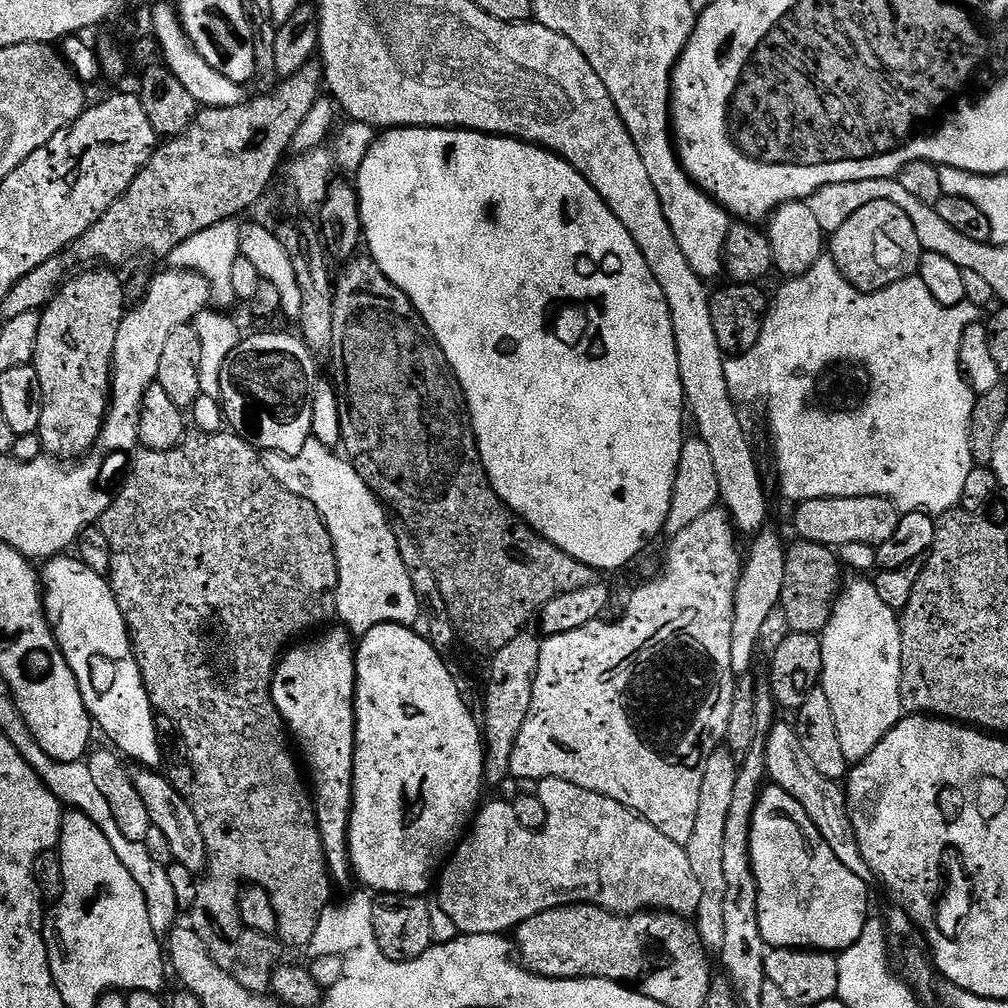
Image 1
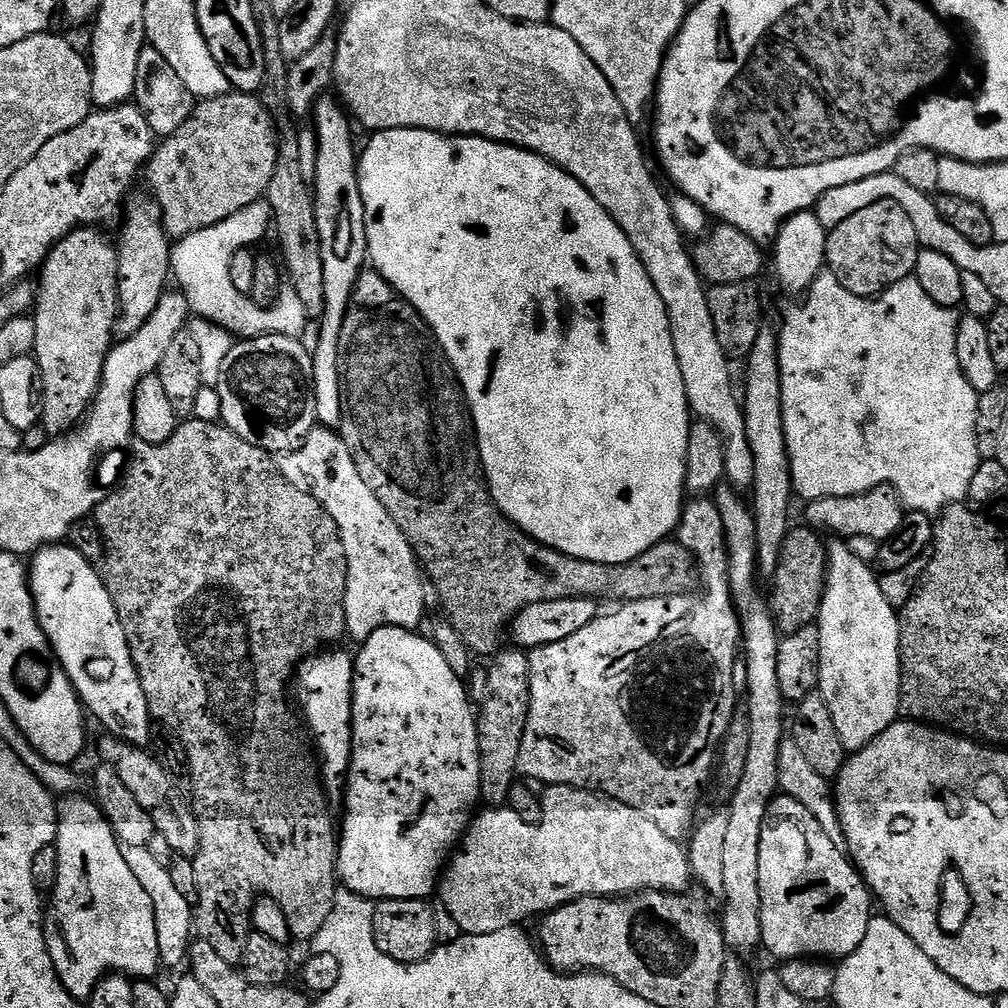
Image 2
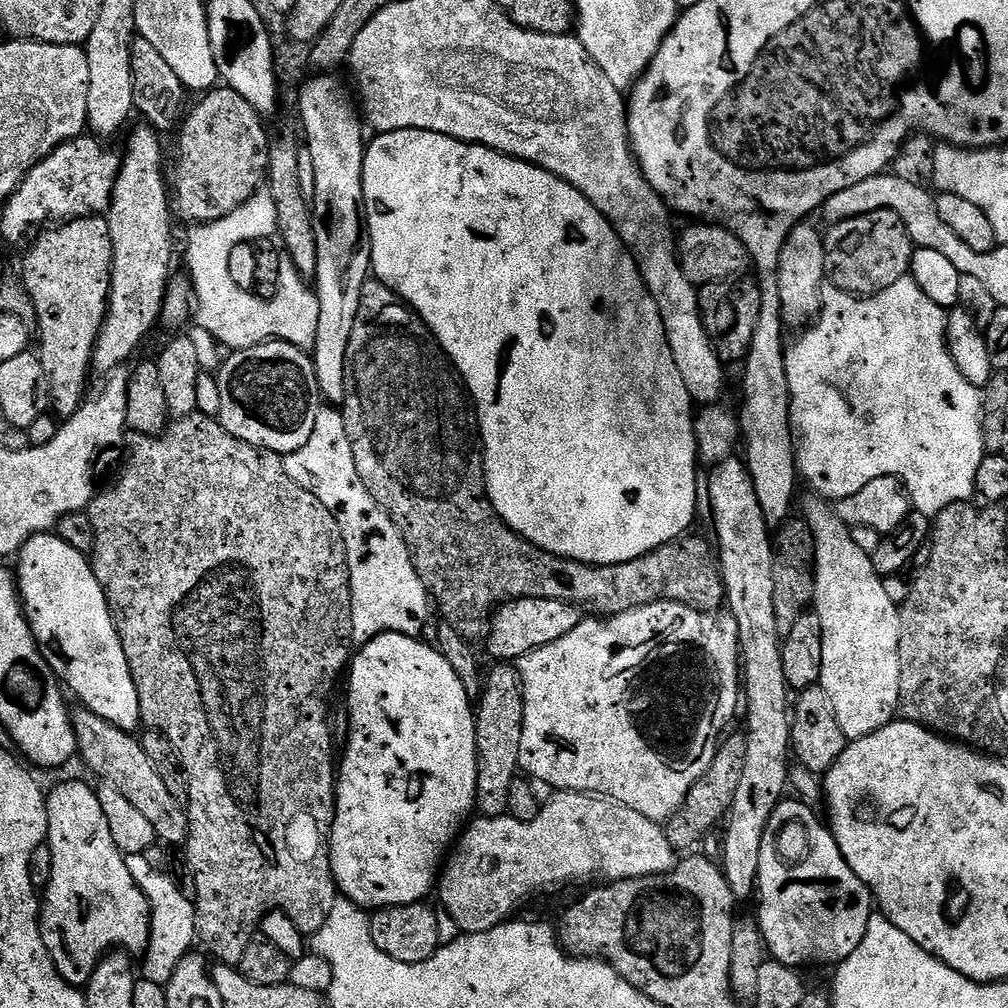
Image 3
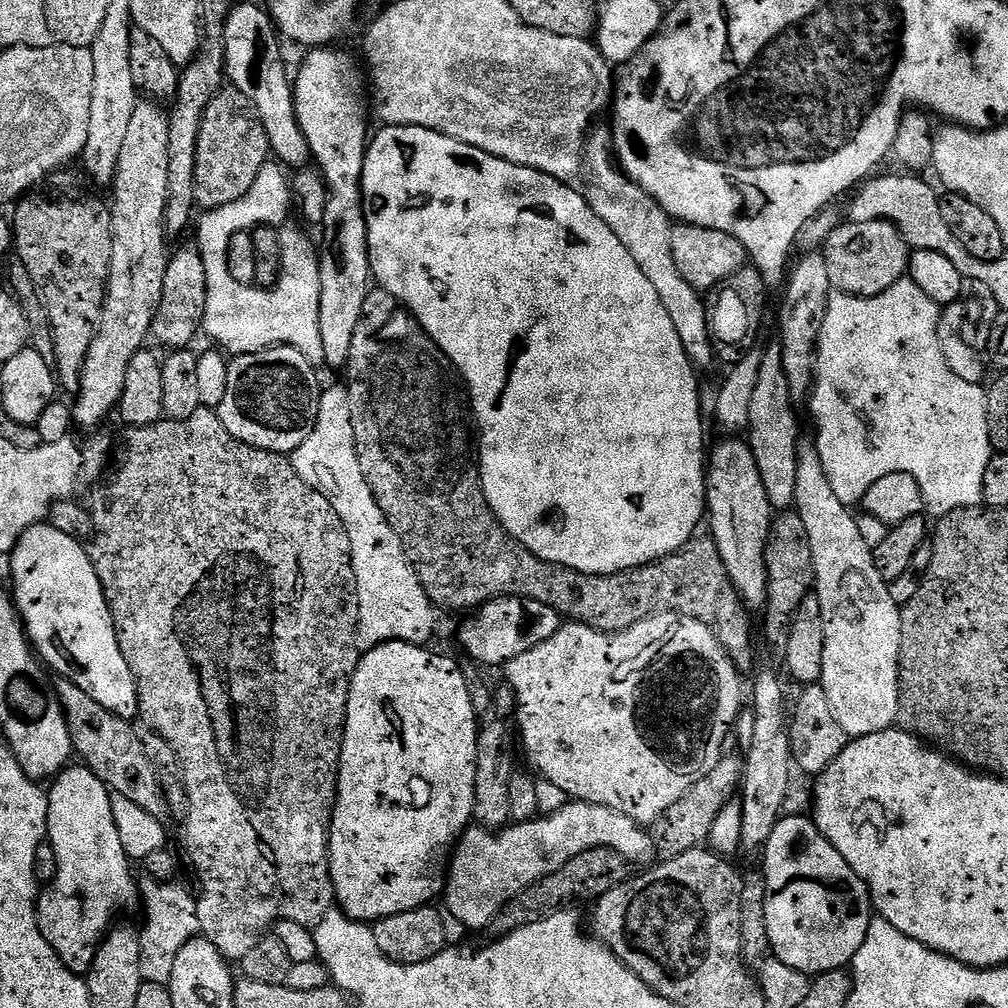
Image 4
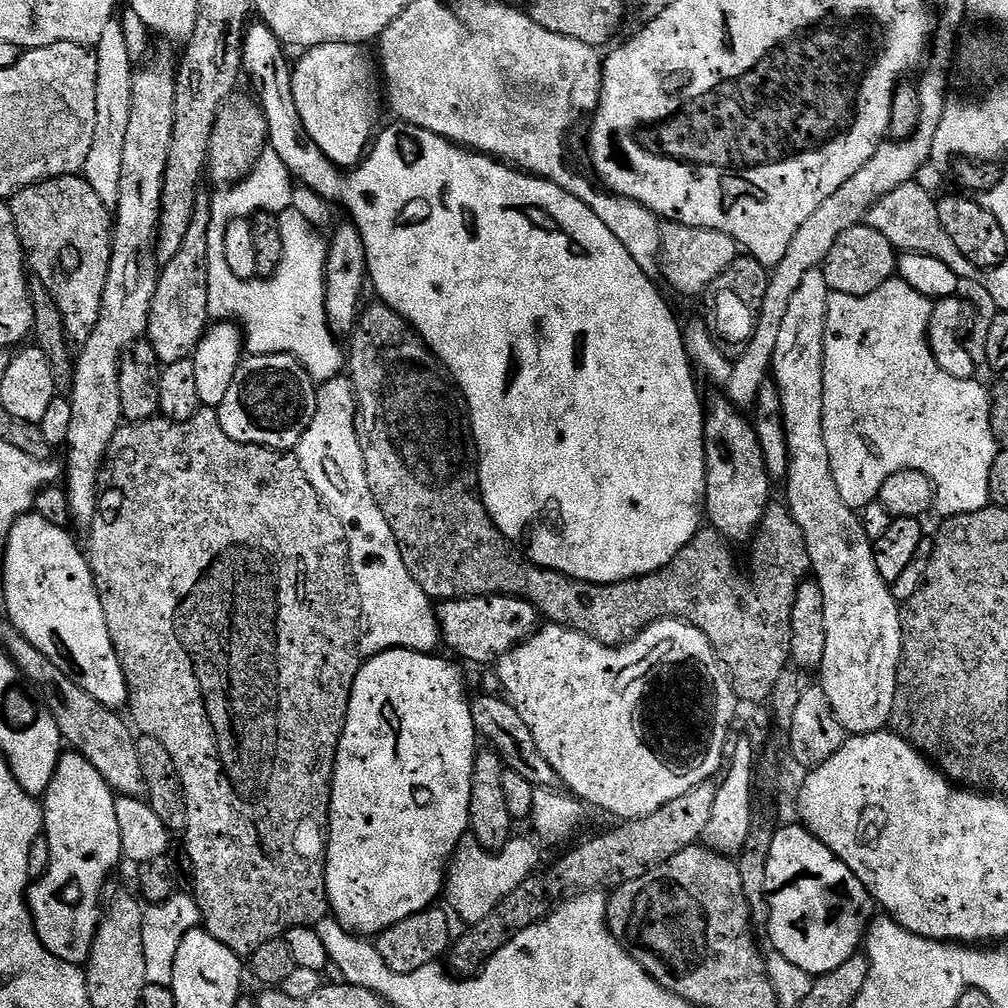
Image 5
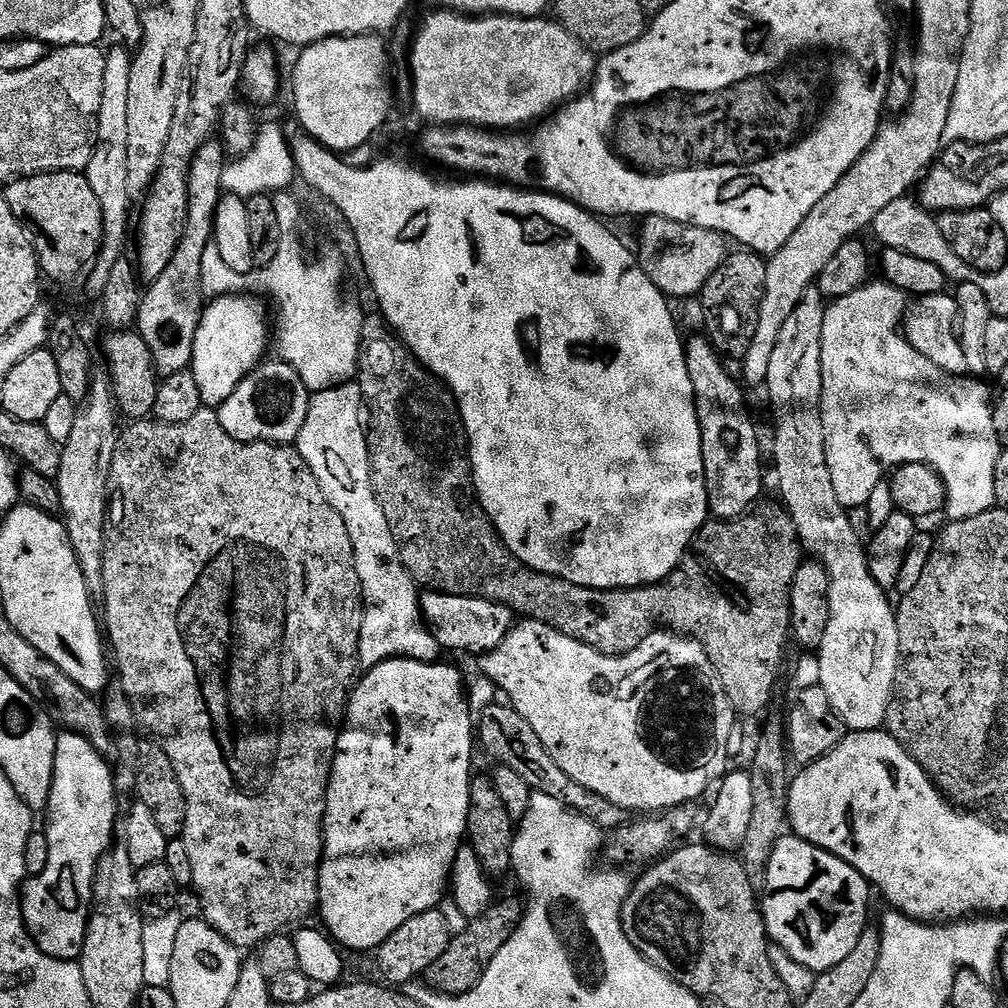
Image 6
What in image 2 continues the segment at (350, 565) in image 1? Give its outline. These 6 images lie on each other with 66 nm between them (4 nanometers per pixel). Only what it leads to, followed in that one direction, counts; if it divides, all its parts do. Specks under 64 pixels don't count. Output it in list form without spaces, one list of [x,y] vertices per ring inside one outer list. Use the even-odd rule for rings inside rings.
[[[317,426],[300,451],[279,457],[278,467],[298,490],[310,492],[338,526],[348,563],[348,589],[344,599],[347,635],[363,642],[379,628],[419,629],[426,614],[426,580],[420,561],[402,529],[390,518],[386,506],[362,482],[362,474],[358,474],[358,466],[344,439],[335,431]]]

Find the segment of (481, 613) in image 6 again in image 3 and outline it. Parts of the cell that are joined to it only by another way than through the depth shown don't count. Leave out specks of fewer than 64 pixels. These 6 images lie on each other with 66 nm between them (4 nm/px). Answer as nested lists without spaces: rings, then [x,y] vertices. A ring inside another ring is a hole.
[[[554,598],[507,600],[496,609],[490,621],[486,637],[488,652],[496,662],[518,662],[526,654],[550,646],[550,642],[558,642],[558,638],[566,638],[581,619],[581,609],[568,602],[554,602]]]

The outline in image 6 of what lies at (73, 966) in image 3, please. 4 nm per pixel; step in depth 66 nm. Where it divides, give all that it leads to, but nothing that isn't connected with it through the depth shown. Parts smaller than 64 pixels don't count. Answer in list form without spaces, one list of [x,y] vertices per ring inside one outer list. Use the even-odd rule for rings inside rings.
[[[64,730],[57,735],[52,789],[46,809],[50,862],[46,862],[46,870],[42,870],[42,874],[25,879],[20,897],[24,925],[27,926],[34,943],[50,958],[79,961],[88,929],[88,919],[92,916],[92,887],[96,867],[114,843],[112,831],[115,828],[117,831],[118,828],[118,816],[116,820],[118,793],[113,769],[111,767],[108,769],[108,764],[104,760],[107,759],[96,747],[78,733]]]

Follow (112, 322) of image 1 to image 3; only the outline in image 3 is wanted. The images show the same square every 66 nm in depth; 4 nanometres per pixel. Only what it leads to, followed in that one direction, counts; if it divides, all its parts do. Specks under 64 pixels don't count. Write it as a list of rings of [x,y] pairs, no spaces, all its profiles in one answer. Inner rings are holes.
[[[103,215],[79,216],[76,220],[45,227],[36,238],[32,249],[24,256],[22,279],[36,307],[36,328],[40,332],[41,344],[38,355],[52,391],[50,404],[57,417],[67,418],[85,403],[84,391],[88,388],[88,376],[92,372],[92,355],[104,325],[104,315],[108,312],[108,295],[112,285],[110,226]]]

